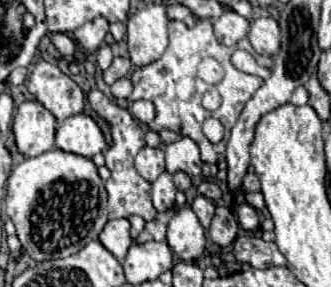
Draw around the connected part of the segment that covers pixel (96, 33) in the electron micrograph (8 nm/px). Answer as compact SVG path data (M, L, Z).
M102 17L98 19L92 19L88 23L84 23L80 29L76 29L72 33L74 37L74 43L76 43L76 49L84 55L92 55L96 53L98 45L104 41L104 35L108 33L108 21L104 21Z

